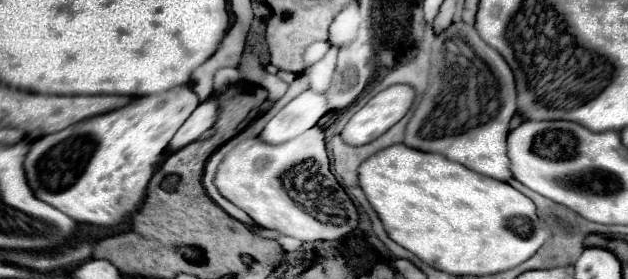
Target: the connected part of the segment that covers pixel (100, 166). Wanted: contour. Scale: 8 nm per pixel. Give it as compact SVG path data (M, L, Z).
M189 85L137 97L127 107L83 119L59 133L37 139L25 157L27 183L35 197L79 223L111 227L135 213L145 197L155 165L175 131L199 105Z

